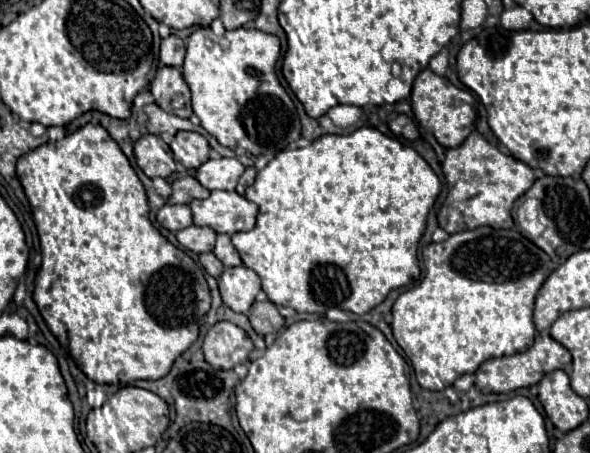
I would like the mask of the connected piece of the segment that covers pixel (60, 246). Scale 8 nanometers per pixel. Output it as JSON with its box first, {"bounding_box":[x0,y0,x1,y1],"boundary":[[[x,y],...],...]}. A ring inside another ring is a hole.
{"bounding_box":[17,124,211,384],"boundary":[[[87,124],[87,126],[79,128],[77,132],[65,136],[63,140],[47,142],[43,146],[23,154],[23,158],[19,158],[19,162],[17,162],[17,176],[23,184],[23,190],[25,190],[27,198],[29,198],[33,218],[35,218],[35,226],[37,226],[39,240],[41,240],[41,254],[43,254],[43,264],[41,264],[41,270],[37,272],[37,280],[35,280],[33,300],[37,302],[37,308],[43,314],[51,332],[57,336],[59,342],[67,343],[69,353],[77,366],[81,364],[83,372],[93,382],[99,382],[99,384],[129,384],[129,382],[135,382],[135,380],[159,380],[159,378],[167,376],[173,362],[177,360],[177,356],[181,356],[197,340],[201,316],[205,316],[211,308],[211,292],[209,292],[209,286],[205,282],[203,270],[197,266],[197,262],[193,258],[189,258],[183,250],[175,248],[151,224],[145,188],[143,188],[141,180],[137,178],[137,172],[129,164],[127,156],[121,152],[119,144],[107,134],[107,130],[103,130],[103,126]]]}

